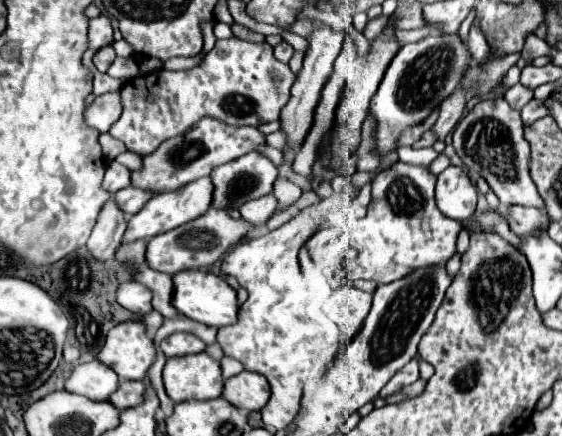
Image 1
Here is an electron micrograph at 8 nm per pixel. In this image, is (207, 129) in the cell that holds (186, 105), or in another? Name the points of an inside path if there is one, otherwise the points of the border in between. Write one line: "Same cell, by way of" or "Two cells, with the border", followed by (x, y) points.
Two cells, with the border (142, 156), (152, 154), (166, 140), (180, 136), (180, 134), (185, 134), (200, 120), (207, 117), (219, 120), (228, 126), (258, 127)

